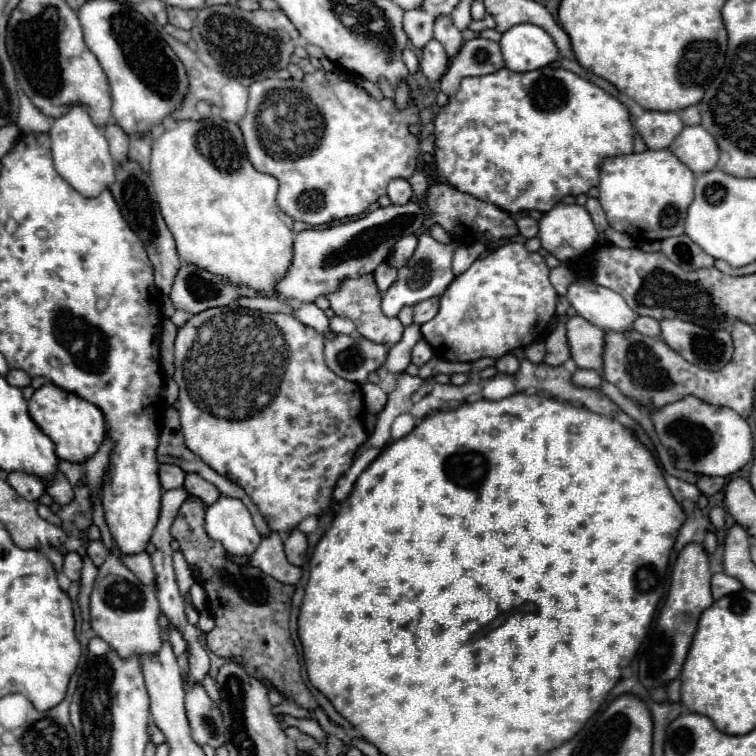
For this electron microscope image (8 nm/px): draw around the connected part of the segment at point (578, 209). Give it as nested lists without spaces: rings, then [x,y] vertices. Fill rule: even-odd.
[[[556,204],[550,212],[546,212],[540,218],[538,238],[542,242],[542,248],[546,248],[560,262],[572,262],[572,260],[592,252],[594,248],[598,248],[598,242],[600,242],[600,236],[590,220],[588,210],[578,204]]]

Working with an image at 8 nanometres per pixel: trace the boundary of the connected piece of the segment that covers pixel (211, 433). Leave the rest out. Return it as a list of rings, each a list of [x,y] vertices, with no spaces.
[[[210,308],[204,310],[200,314],[194,314],[180,330],[176,336],[176,372],[174,372],[174,382],[180,388],[180,420],[182,420],[182,432],[186,438],[186,446],[200,456],[212,470],[216,470],[218,474],[230,478],[232,482],[236,482],[238,486],[242,486],[246,490],[246,494],[252,498],[252,502],[258,506],[260,514],[264,516],[264,520],[268,522],[270,530],[274,532],[290,532],[298,526],[300,520],[304,520],[304,516],[316,514],[322,516],[328,510],[328,504],[332,502],[332,490],[338,482],[338,478],[344,474],[344,470],[350,468],[354,454],[358,450],[360,444],[366,442],[368,434],[364,430],[364,400],[362,400],[362,390],[358,384],[348,382],[336,374],[332,374],[332,370],[328,370],[328,366],[324,364],[324,336],[318,334],[316,330],[296,322],[292,316],[288,314],[264,314],[260,310],[238,310],[238,308]]]

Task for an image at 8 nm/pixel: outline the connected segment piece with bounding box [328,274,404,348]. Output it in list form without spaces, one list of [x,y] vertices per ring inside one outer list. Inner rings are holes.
[[[366,274],[364,278],[346,278],[344,282],[340,282],[340,290],[336,294],[328,294],[328,300],[330,300],[330,308],[334,314],[338,316],[346,316],[350,318],[358,332],[366,338],[366,340],[372,340],[376,344],[384,344],[384,346],[394,346],[400,342],[402,334],[404,334],[404,326],[398,318],[386,318],[380,310],[380,292],[374,284],[374,276],[372,274]]]

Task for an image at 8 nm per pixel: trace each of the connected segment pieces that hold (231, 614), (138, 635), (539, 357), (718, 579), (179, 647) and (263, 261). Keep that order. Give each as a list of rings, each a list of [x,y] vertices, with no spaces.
[[[190,496],[182,504],[172,524],[172,536],[180,542],[180,550],[186,562],[200,572],[198,582],[202,584],[208,596],[210,610],[214,612],[212,618],[216,620],[216,626],[206,634],[208,648],[216,656],[222,656],[226,660],[240,656],[242,666],[244,670],[248,670],[248,674],[260,680],[270,680],[288,700],[294,700],[298,706],[310,712],[316,710],[318,702],[302,682],[298,652],[288,632],[290,600],[294,594],[294,586],[282,584],[250,564],[244,566],[234,564],[230,554],[224,550],[224,546],[206,534],[204,512],[206,512],[206,504],[200,498]]]
[[[114,552],[98,568],[98,578],[94,592],[90,596],[90,626],[100,638],[104,638],[122,658],[132,654],[156,652],[160,648],[160,628],[158,628],[158,598],[154,586],[142,584],[134,572],[126,570]]]
[[[536,340],[525,348],[525,357],[534,364],[544,360],[544,341]]]
[[[720,572],[720,574],[714,574],[712,576],[712,596],[714,600],[720,600],[722,596],[728,596],[728,594],[734,594],[734,592],[740,592],[744,586],[740,584],[740,580]]]
[[[178,628],[170,630],[170,644],[172,644],[176,656],[180,656],[186,650],[186,640],[184,640],[184,636],[182,636],[182,632]]]
[[[208,118],[208,120],[178,120],[174,128],[168,128],[164,130],[154,142],[152,142],[152,158],[150,158],[150,178],[152,178],[152,184],[156,186],[156,196],[158,196],[158,206],[160,206],[160,212],[164,216],[164,222],[168,226],[168,230],[172,232],[174,240],[176,240],[176,248],[178,248],[178,254],[184,262],[192,262],[194,266],[200,266],[204,270],[212,270],[212,274],[218,274],[218,276],[224,276],[228,278],[230,282],[240,282],[240,284],[246,284],[250,288],[256,288],[260,292],[270,292],[276,284],[276,280],[280,280],[290,262],[292,262],[292,242],[294,242],[294,232],[280,220],[278,216],[278,202],[276,202],[276,192],[278,192],[278,180],[270,174],[260,174],[250,162],[248,158],[244,156],[246,150],[244,150],[244,140],[242,140],[242,132],[240,128],[234,124],[234,122],[226,122],[226,120],[220,120],[220,118]]]

